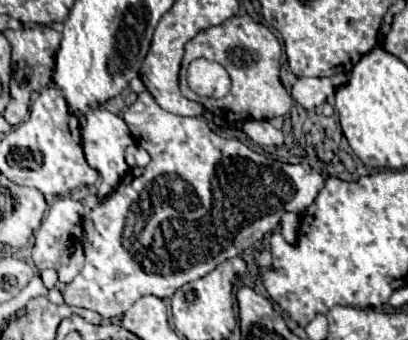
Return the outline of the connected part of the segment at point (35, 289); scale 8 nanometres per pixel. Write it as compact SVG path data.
M35 276L23 290L21 290L21 296L17 298L17 302L23 306L23 302L27 302L29 298L35 298L35 296L45 296L47 294L47 290L45 290L45 286L43 286L43 282L41 282L41 278L39 276Z

